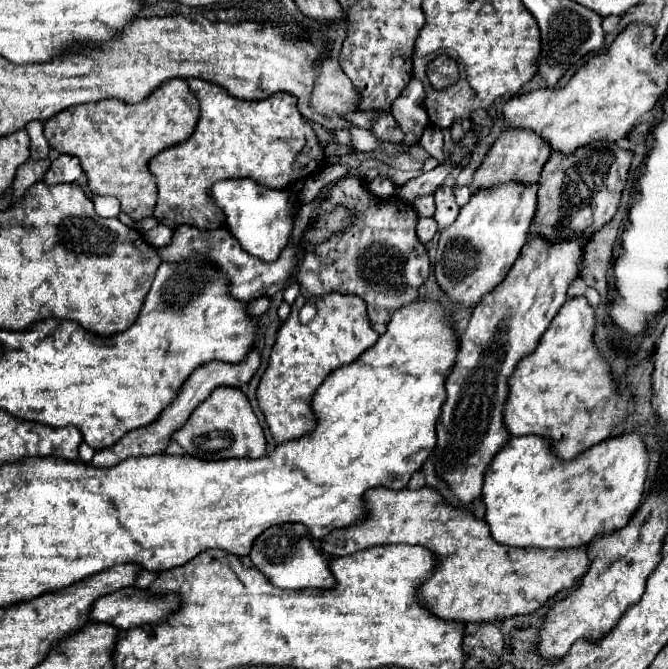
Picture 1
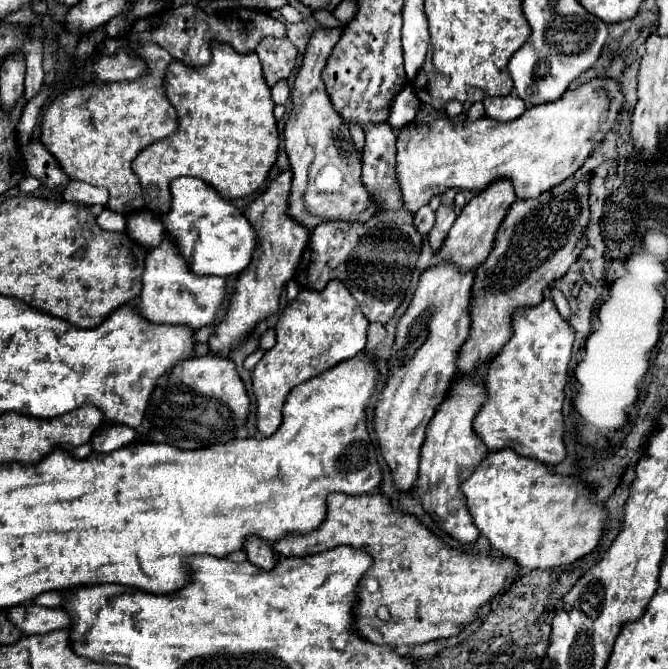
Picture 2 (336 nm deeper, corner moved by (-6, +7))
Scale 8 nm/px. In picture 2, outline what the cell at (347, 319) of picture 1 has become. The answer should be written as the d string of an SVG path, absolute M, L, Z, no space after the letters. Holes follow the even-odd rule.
M330 280L320 292L302 288L298 296L282 310L274 330L276 346L260 358L252 372L256 426L264 436L272 436L282 424L282 404L294 386L362 352L368 334L368 320L364 320L364 314L348 288L340 280Z

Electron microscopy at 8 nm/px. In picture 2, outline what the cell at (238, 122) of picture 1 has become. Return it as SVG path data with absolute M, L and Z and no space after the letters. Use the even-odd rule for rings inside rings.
M212 42L210 48L212 48L212 58L208 64L200 68L186 66L180 60L170 62L162 86L170 104L176 108L178 128L174 134L144 148L132 162L132 170L142 184L144 204L158 218L162 218L164 212L168 212L168 200L170 200L168 184L174 178L194 176L204 180L226 200L244 198L254 194L264 184L278 156L278 130L272 114L274 102L270 98L270 88L264 84L262 66L256 52L238 54L230 44L222 44L222 42Z

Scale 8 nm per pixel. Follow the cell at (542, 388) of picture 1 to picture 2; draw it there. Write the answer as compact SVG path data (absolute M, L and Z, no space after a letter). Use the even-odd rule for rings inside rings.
M548 296L538 306L522 306L512 314L512 338L502 346L502 350L494 356L488 366L488 374L484 378L488 398L472 422L476 436L482 440L488 452L512 448L516 454L534 458L546 464L548 468L554 468L566 458L566 446L562 442L562 404L572 344L574 332L570 324L558 314L554 302Z

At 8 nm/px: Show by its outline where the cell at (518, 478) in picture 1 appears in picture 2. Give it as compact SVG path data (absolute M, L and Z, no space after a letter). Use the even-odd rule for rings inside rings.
M512 448L490 452L470 474L470 478L460 484L460 490L466 496L466 506L474 526L482 536L488 538L492 548L502 556L512 558L516 564L532 570L566 566L586 556L596 548L602 536L602 526L606 522L606 508L598 508L598 504L592 500L590 488L584 482L578 478L558 476L544 464L512 452Z

